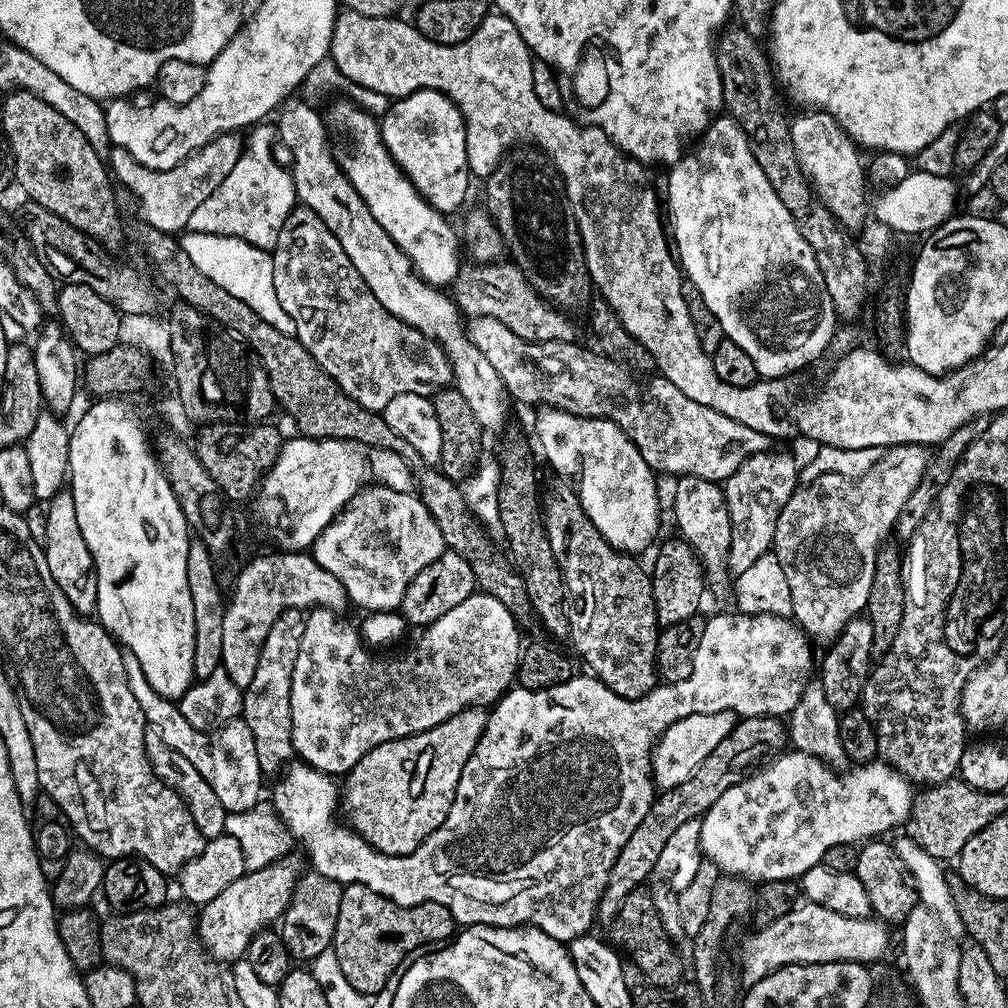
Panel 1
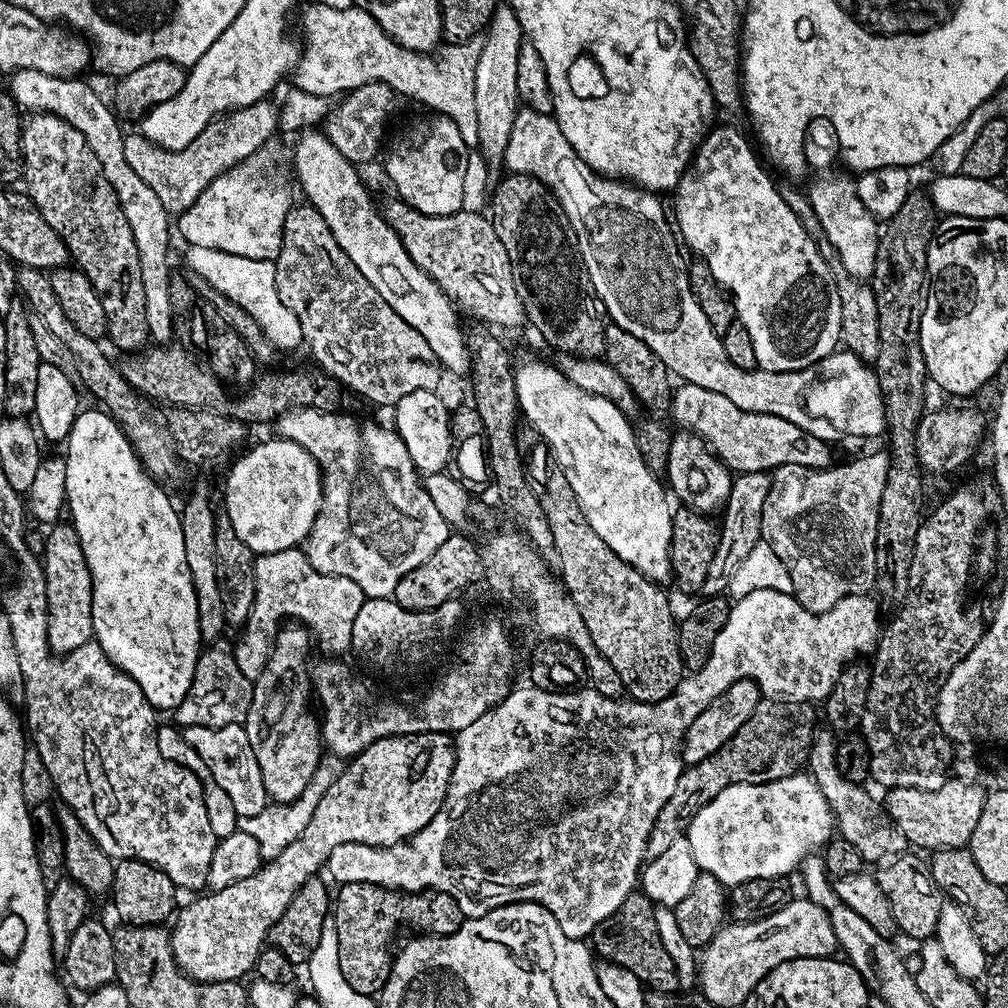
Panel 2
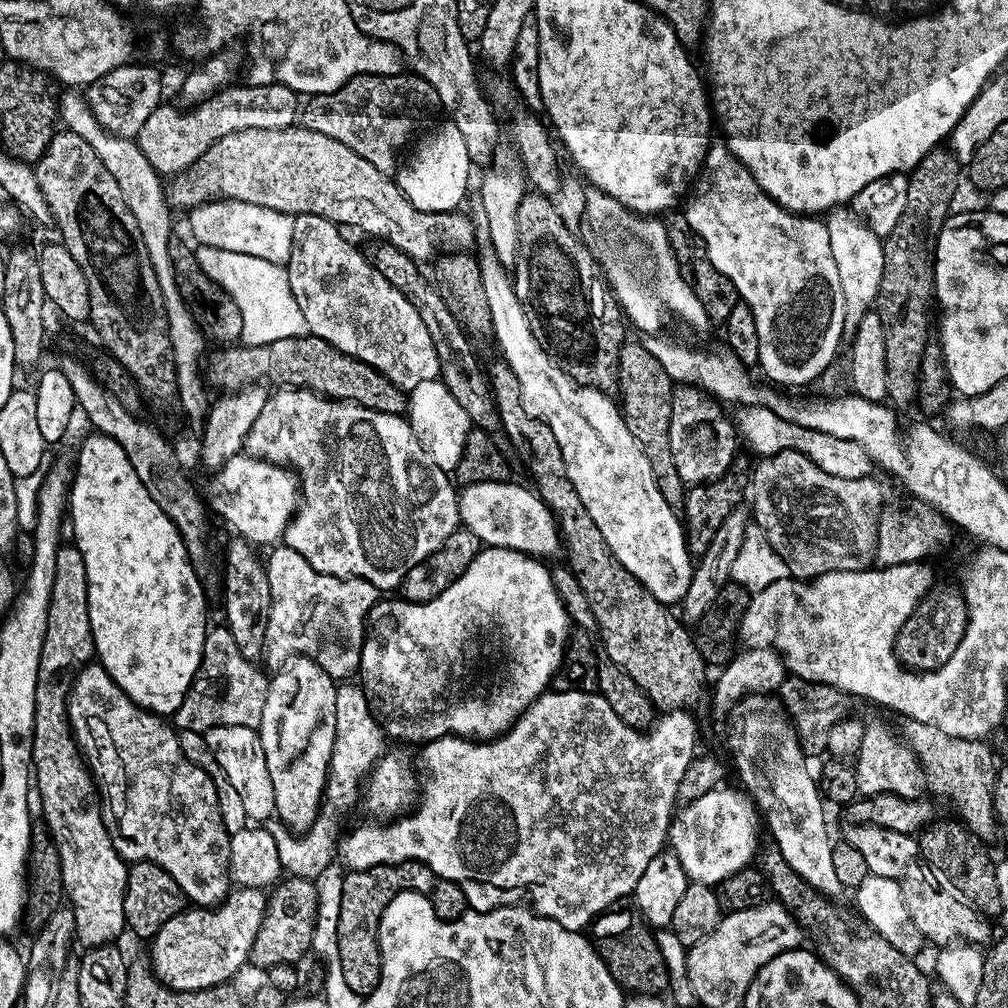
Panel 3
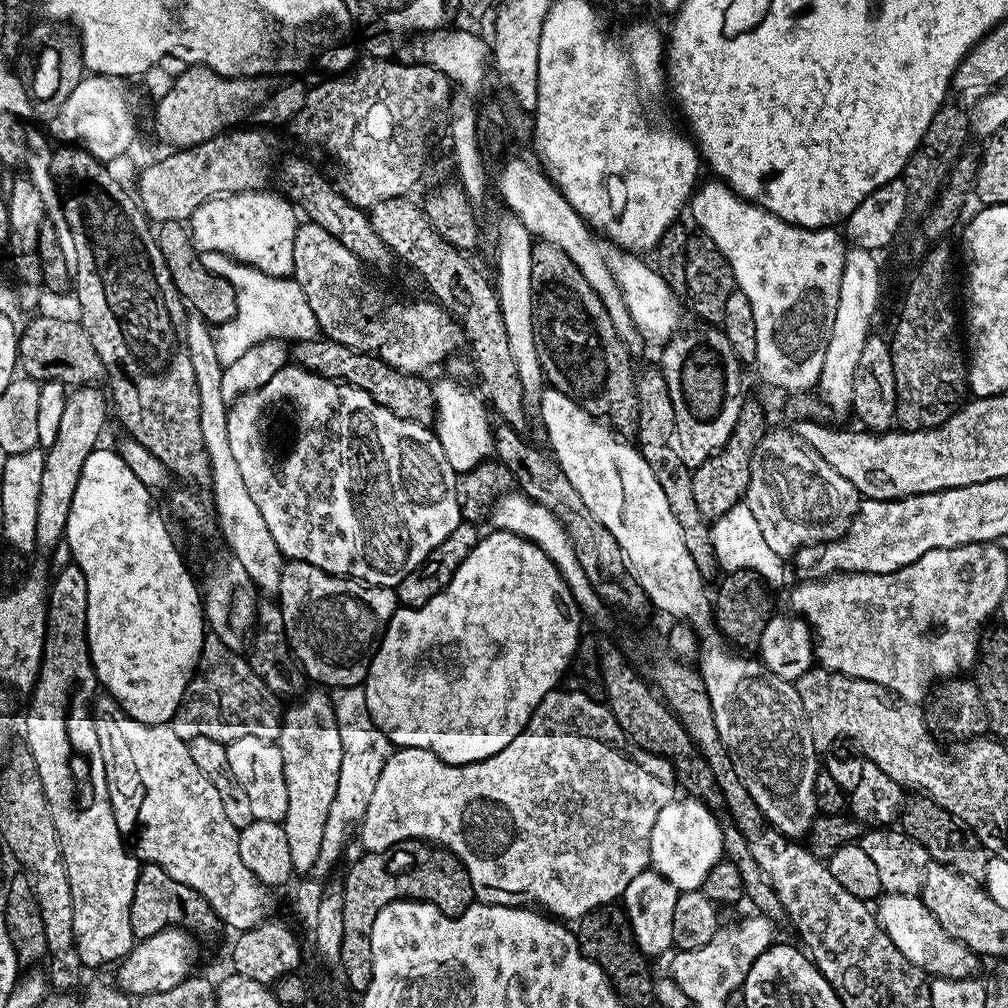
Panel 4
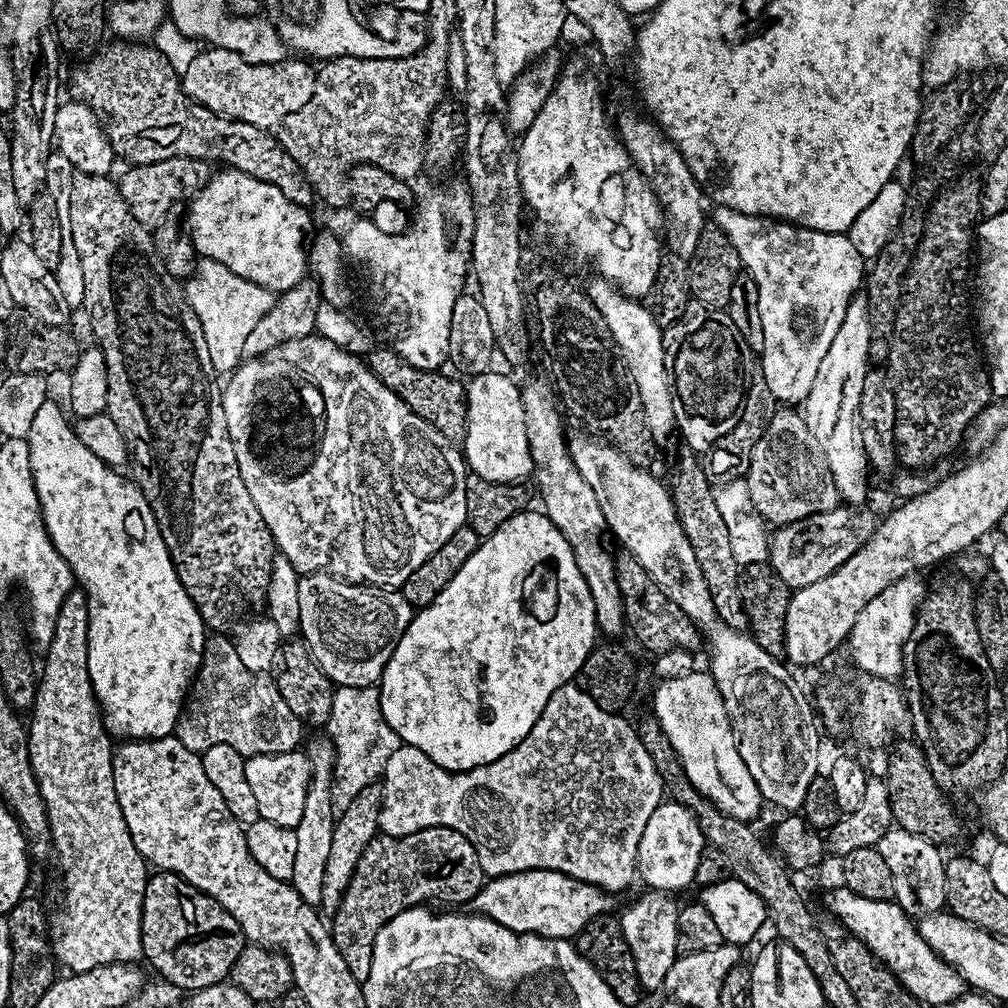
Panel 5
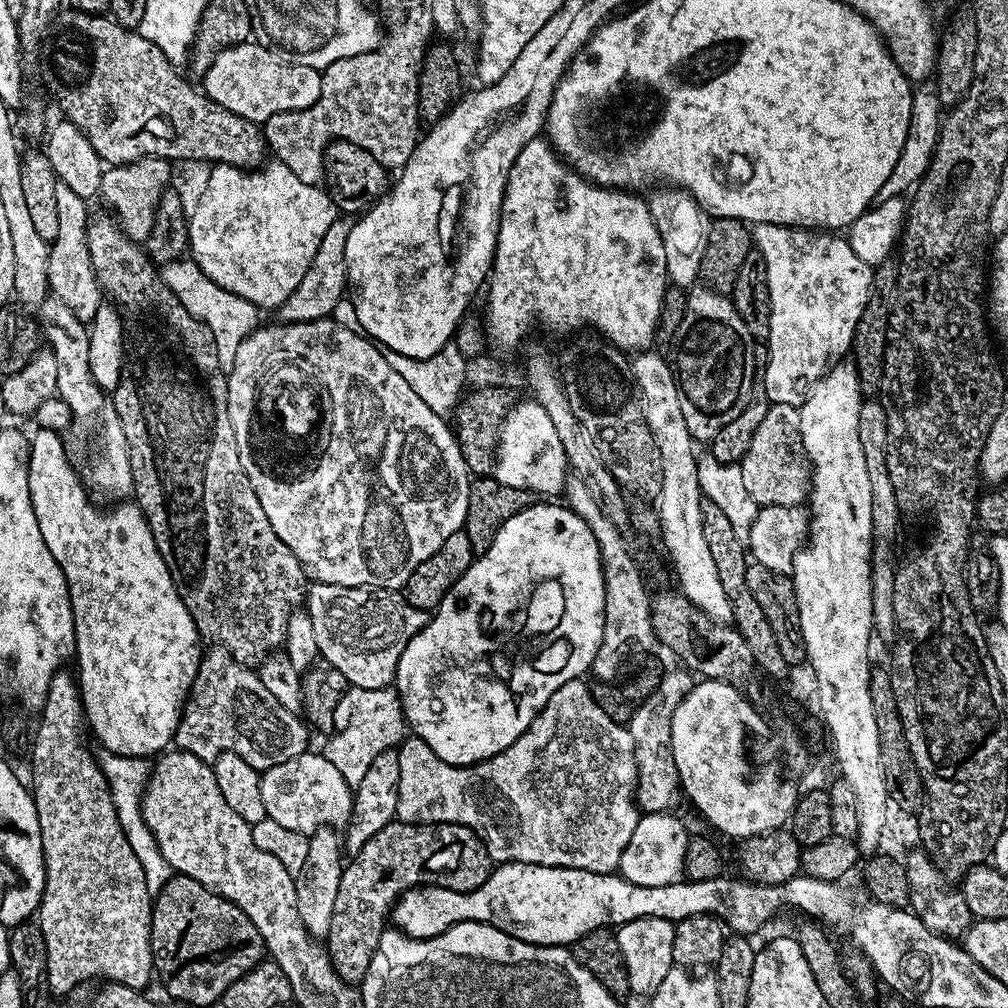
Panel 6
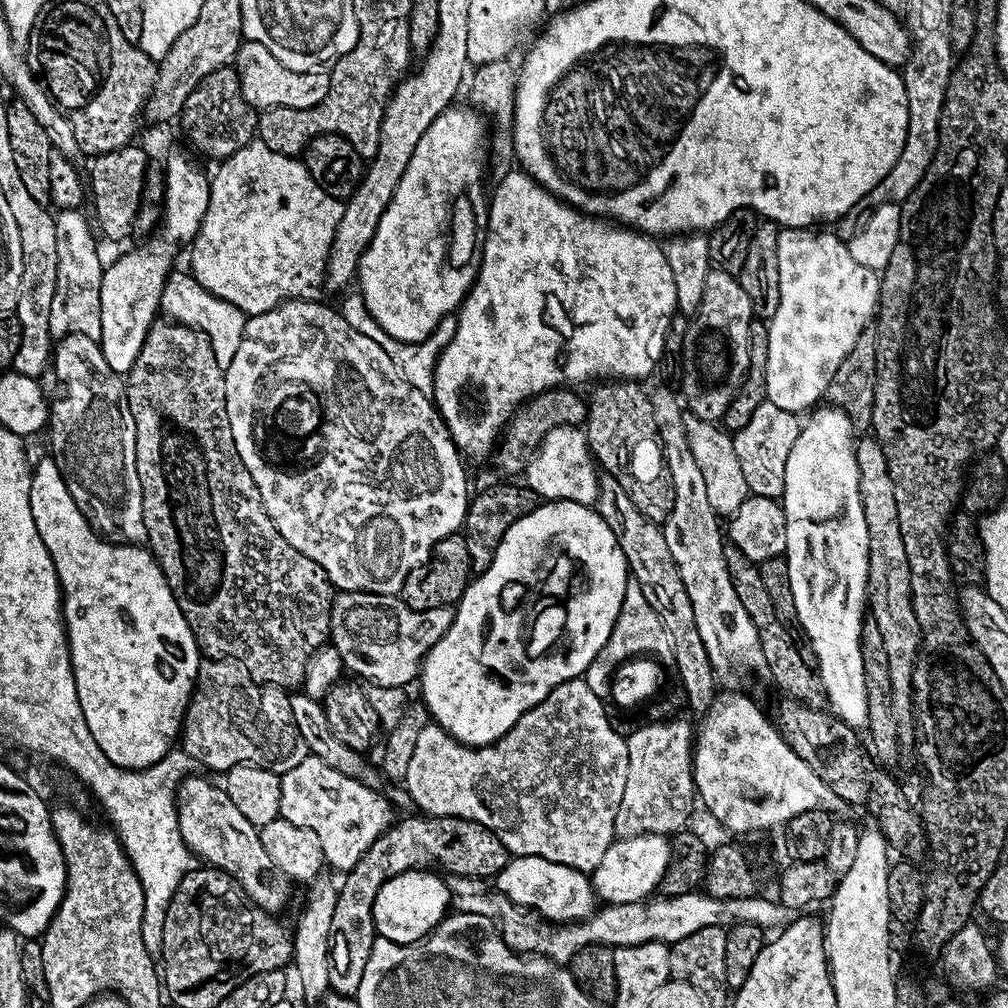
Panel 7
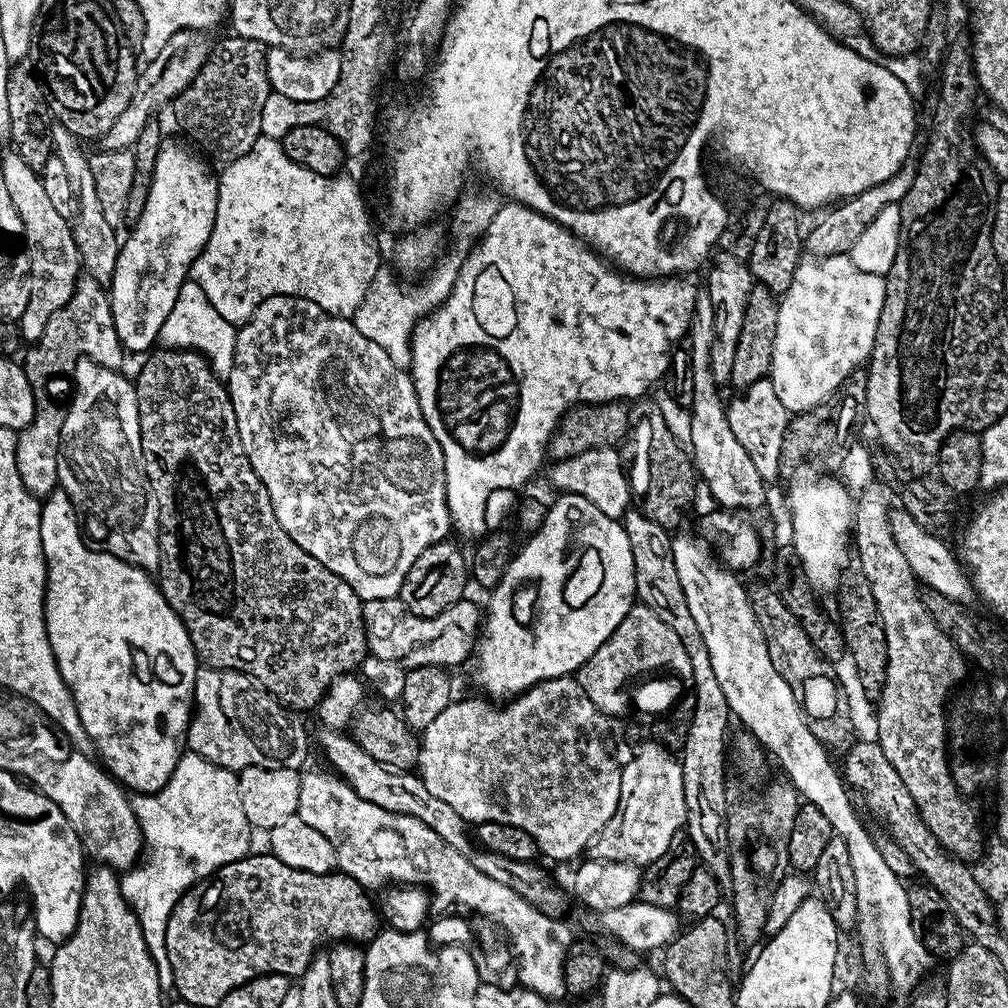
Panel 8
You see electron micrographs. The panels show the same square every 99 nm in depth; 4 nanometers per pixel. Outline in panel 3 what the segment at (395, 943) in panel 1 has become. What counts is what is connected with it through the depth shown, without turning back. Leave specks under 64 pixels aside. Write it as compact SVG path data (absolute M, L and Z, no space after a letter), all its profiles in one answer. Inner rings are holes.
M381 863L376 867L369 866L365 872L348 871L338 888L338 894L342 898L342 910L338 910L338 958L342 962L342 978L346 978L346 986L350 986L354 994L363 998L369 996L378 986L380 919L386 906L399 892L421 892L436 907L437 912L445 918L464 915L468 903L458 885L434 874L434 870L430 870L424 864Z

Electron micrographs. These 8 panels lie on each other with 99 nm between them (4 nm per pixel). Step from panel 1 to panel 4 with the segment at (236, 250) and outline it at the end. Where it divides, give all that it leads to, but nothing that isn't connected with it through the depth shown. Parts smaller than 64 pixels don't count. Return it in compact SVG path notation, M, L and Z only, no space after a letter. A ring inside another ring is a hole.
M200 252L200 261L202 266L206 266L206 270L210 270L210 274L218 274L226 278L226 282L230 282L230 286L234 286L236 291L236 317L230 322L219 325L214 332L217 356L223 365L242 358L242 354L246 354L250 346L263 340L292 336L293 341L300 341L314 339L318 336L320 327L314 318L314 310L310 310L310 302L306 302L306 294L302 294L302 286L298 286L295 278L262 274L262 270L251 268L248 264L240 264L221 252Z

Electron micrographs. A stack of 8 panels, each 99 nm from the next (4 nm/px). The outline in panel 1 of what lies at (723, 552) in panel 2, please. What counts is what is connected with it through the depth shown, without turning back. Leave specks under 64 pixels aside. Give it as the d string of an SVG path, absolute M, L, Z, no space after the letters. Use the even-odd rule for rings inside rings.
M759 452L746 458L746 462L742 462L738 470L723 481L722 487L732 527L727 569L733 577L737 577L762 555L772 552L778 514L782 514L782 506L786 506L798 487L798 463L788 452Z

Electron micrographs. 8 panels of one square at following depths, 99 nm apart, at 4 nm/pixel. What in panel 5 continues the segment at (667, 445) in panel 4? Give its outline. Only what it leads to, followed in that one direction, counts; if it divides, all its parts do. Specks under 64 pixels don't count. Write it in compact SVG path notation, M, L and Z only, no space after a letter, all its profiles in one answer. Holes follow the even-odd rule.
M684 450L680 461L676 464L676 473L670 483L672 504L676 507L676 515L680 517L680 525L694 550L694 558L698 558L698 566L706 578L706 586L710 590L710 598L714 598L714 606L718 614L731 628L741 630L748 628L748 619L740 601L740 569L741 565L734 560L730 548L730 535L726 523L715 506L714 486L706 478L703 463L697 453Z

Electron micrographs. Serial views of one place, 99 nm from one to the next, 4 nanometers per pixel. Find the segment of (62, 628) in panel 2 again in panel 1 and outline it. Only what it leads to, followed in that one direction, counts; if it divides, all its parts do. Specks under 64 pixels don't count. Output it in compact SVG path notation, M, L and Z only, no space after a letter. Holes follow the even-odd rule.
M60 490L52 500L47 501L46 538L42 545L46 566L50 566L50 574L54 574L54 582L66 594L70 606L76 613L85 618L91 617L96 610L98 583L94 573L96 567L90 554L90 546L86 546L86 538L82 538L82 530L78 530L78 510L74 510L74 498L71 491Z

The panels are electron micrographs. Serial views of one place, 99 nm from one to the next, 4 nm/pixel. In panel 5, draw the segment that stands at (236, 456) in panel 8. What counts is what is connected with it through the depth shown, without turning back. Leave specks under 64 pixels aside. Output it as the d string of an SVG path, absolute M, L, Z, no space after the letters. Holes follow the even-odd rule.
M76 172L71 187L70 199L70 234L73 235L74 247L78 250L79 261L82 262L85 279L85 300L83 311L88 311L92 319L92 332L97 336L98 347L106 358L106 374L108 375L108 406L106 413L117 423L128 447L130 457L131 479L142 490L154 518L158 522L158 530L162 534L162 542L166 542L166 550L174 560L174 570L198 614L205 625L212 630L224 630L237 619L236 604L252 604L255 600L263 601L271 580L274 545L268 527L264 525L262 514L258 514L258 506L254 506L254 498L250 498L250 490L246 490L246 482L242 482L242 474L238 470L238 458L234 454L234 442L230 438L230 430L226 426L224 413L224 397L218 373L214 370L214 362L210 362L210 346L206 346L206 334L202 330L202 322L198 322L198 314L194 314L188 300L184 297L181 281L171 276L158 258L158 250L152 241L152 232L130 214L130 206L122 198L117 181L108 176L91 176L85 172Z

